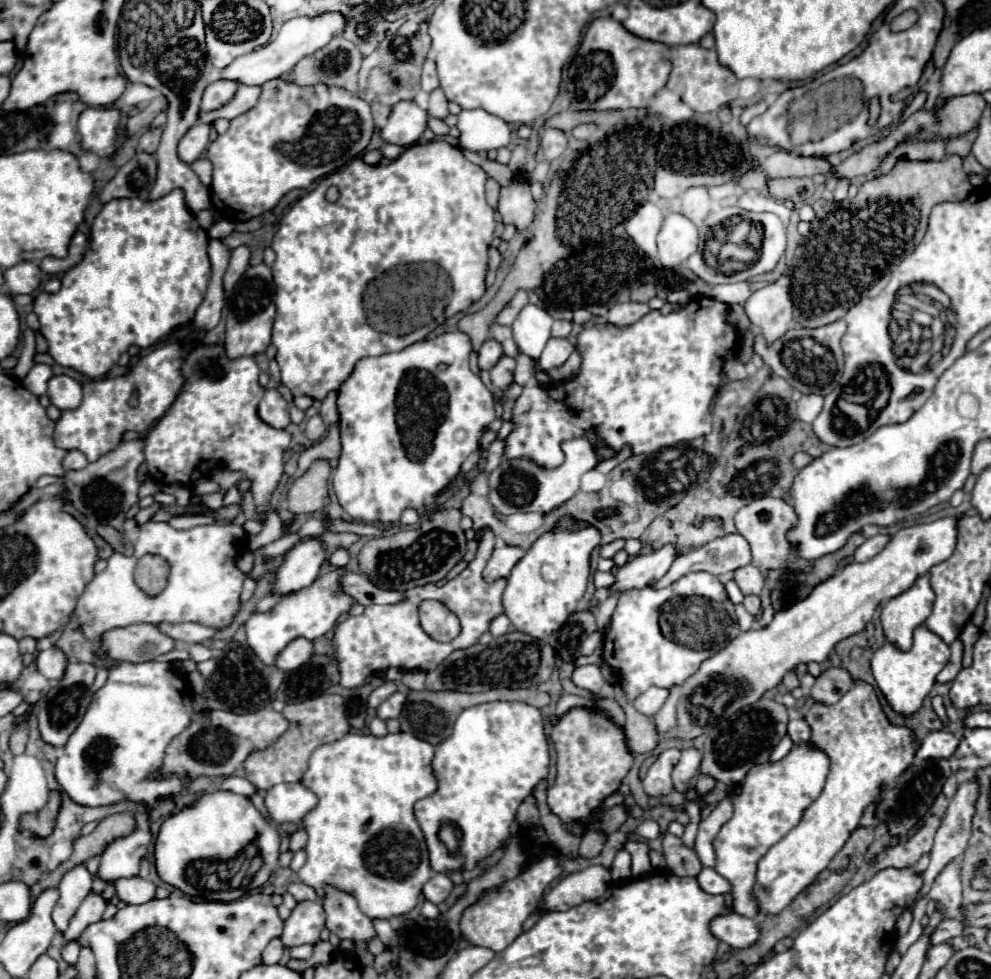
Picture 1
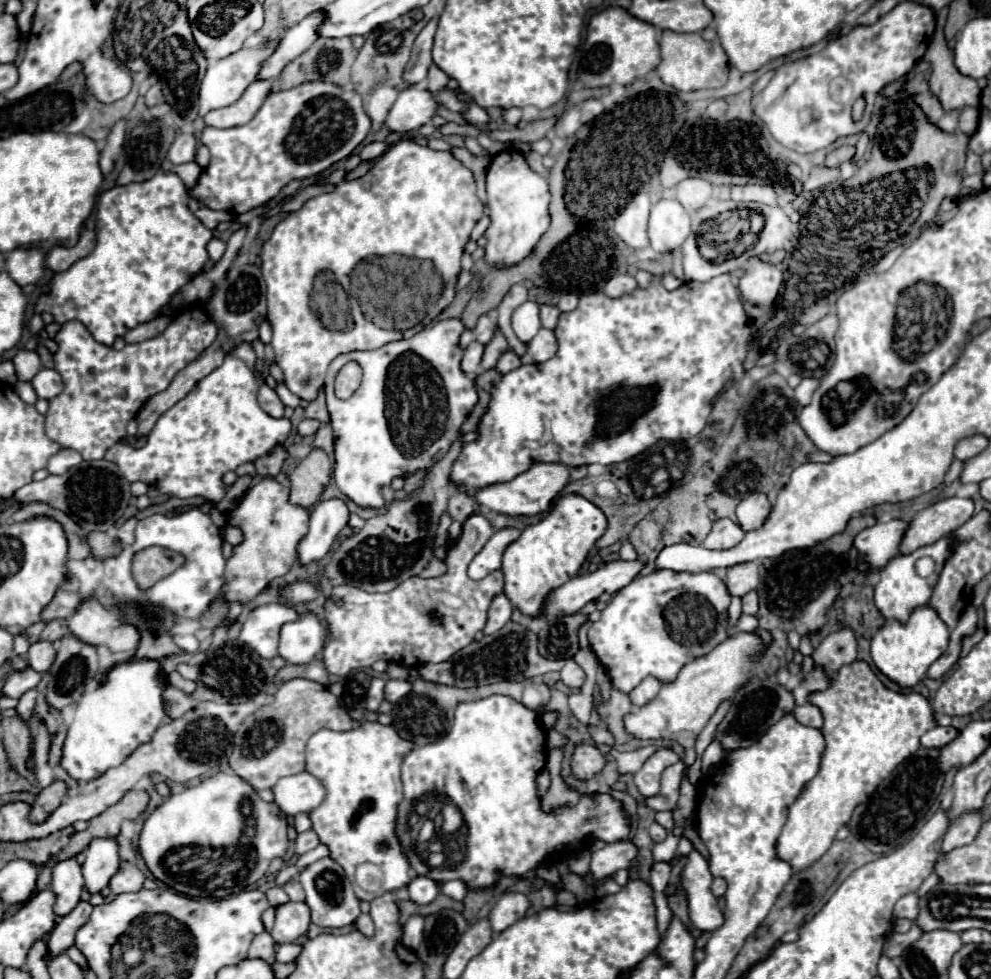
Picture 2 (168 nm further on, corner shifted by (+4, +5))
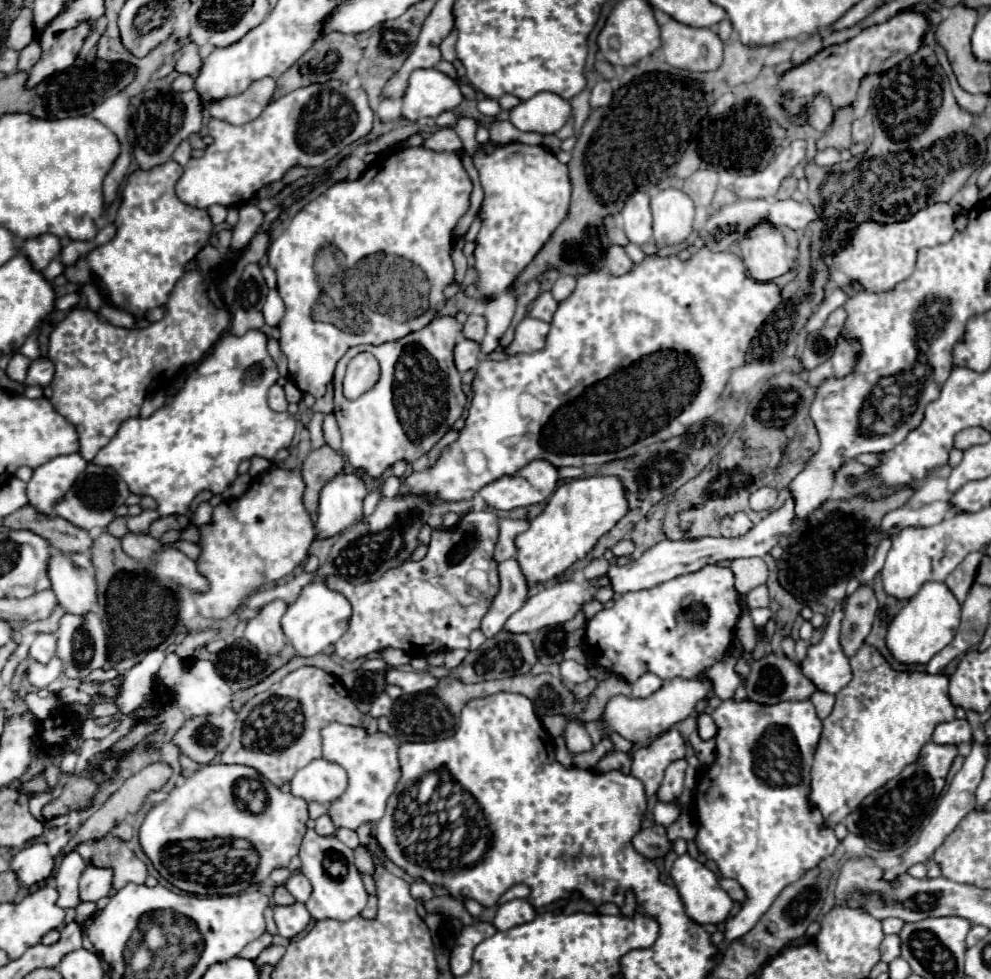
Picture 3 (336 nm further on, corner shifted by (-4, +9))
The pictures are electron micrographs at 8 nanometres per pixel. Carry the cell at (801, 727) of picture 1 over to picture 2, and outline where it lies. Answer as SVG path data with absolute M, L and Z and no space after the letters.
M809 703L807 705L801 705L801 707L795 707L793 709L793 715L795 715L795 719L801 725L807 725L807 727L821 729L821 725L823 725L823 717L821 717L819 709L813 707L813 705L809 705Z

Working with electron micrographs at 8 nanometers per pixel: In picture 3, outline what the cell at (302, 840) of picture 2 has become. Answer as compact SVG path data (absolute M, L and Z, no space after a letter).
M321 815L317 821L315 821L315 829L321 831L321 835L333 835L337 831L337 827L333 825L331 817L329 815Z

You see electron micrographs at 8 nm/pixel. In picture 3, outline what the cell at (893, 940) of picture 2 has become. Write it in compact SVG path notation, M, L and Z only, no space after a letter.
M885 935L883 943L881 943L881 949L879 949L881 951L881 961L883 963L891 963L893 959L897 959L899 953L901 953L899 945L901 945L899 935Z

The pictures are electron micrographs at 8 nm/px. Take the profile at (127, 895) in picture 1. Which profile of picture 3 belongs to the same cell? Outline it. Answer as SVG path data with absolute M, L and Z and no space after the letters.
M109 833L103 839L95 841L95 853L91 857L91 863L95 867L105 867L113 871L115 889L121 889L127 883L145 883L147 879L145 863L139 861L135 853L123 843L125 841Z

